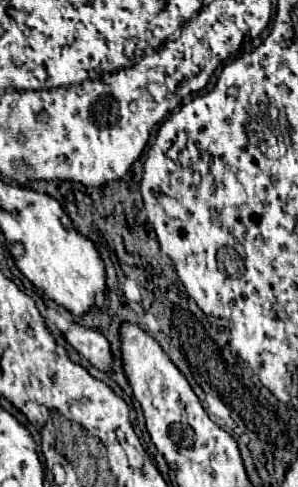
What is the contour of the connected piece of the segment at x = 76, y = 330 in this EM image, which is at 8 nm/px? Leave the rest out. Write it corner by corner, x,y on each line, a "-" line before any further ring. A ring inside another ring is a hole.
73,324
71,330
65,334
65,340
83,356
87,358
95,368
103,372
111,372
113,368
113,356
111,356
111,346
107,338
97,332
83,328
79,324

